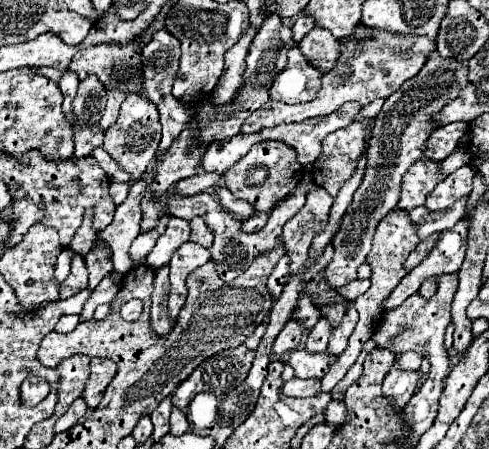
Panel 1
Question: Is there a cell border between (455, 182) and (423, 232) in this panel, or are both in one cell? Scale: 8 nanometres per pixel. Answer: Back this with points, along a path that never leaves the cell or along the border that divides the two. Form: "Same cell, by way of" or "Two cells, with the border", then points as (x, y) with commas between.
Two cells, with the border (424, 205), (430, 211), (445, 211), (452, 207), (452, 205), (455, 205), (456, 201), (467, 198)

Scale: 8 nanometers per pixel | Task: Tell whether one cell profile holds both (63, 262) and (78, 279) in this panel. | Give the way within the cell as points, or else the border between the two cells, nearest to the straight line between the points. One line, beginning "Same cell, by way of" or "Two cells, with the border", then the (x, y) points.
Two cells, with the border (59, 284), (70, 274), (71, 260), (75, 254)

